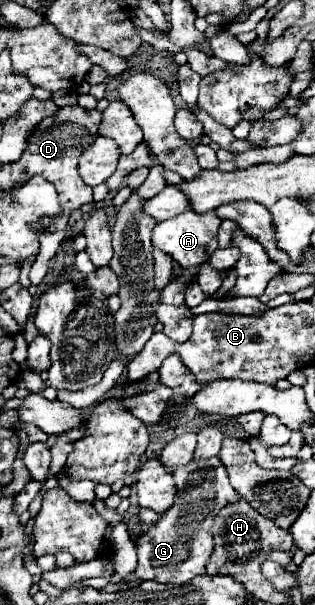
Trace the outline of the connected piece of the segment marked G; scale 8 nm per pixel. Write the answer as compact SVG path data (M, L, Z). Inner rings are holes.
M218 457L212 459L192 459L184 467L176 467L172 473L176 483L176 499L168 511L160 515L156 523L144 525L140 539L136 539L138 553L138 579L152 579L158 583L182 585L196 575L206 573L206 563L212 557L212 523L222 507L228 503L238 503L242 497L230 485L226 467Z

